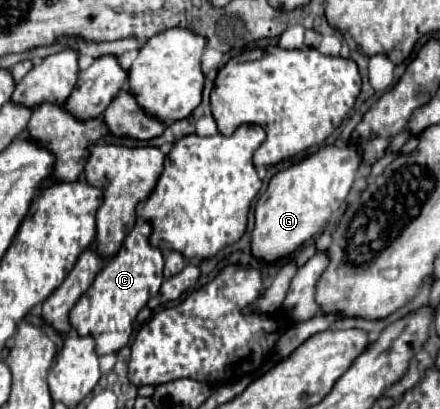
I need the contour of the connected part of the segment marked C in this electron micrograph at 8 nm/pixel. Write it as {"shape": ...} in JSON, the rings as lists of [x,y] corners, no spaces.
{"shape":[[[137,220],[135,228],[125,236],[119,252],[107,258],[95,282],[89,286],[85,296],[79,298],[69,314],[71,326],[79,332],[79,336],[95,338],[95,352],[99,356],[119,352],[129,342],[135,316],[141,308],[145,308],[149,298],[157,294],[163,282],[163,254],[159,248],[149,244],[149,234],[151,224],[145,220]]]}

